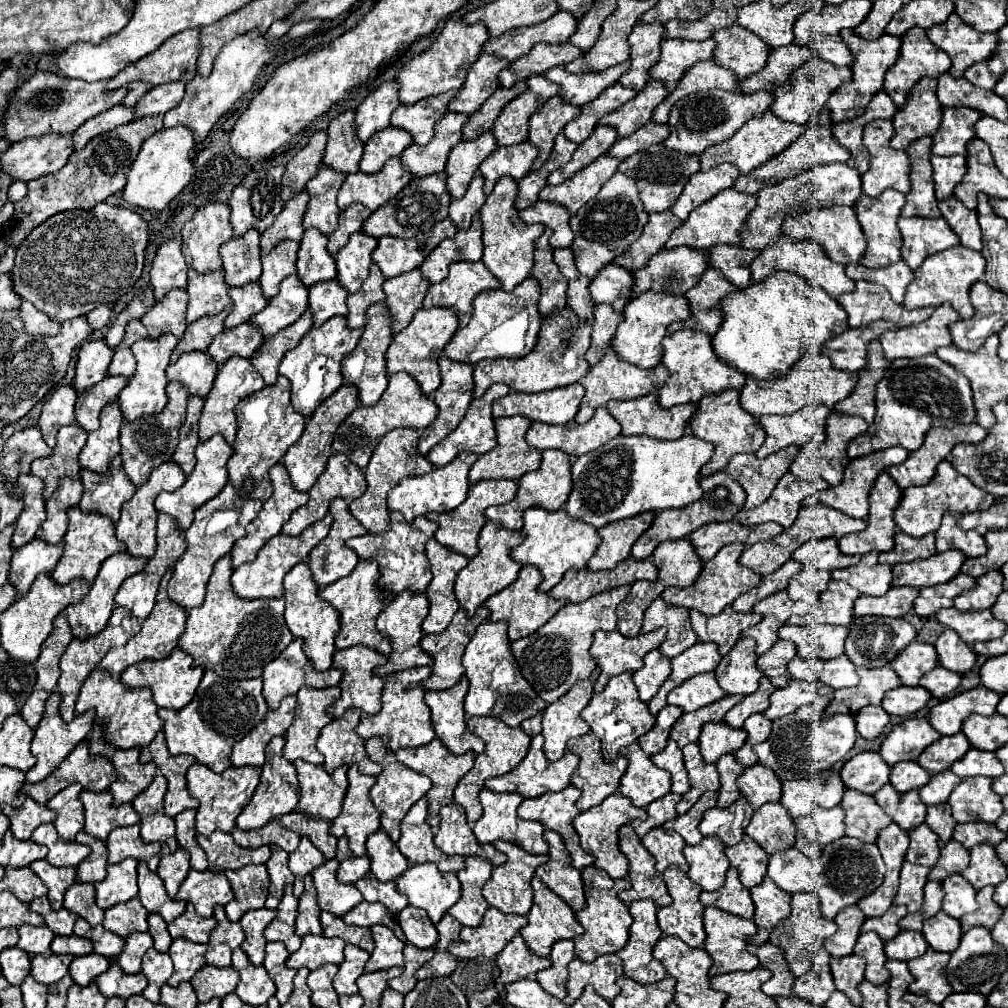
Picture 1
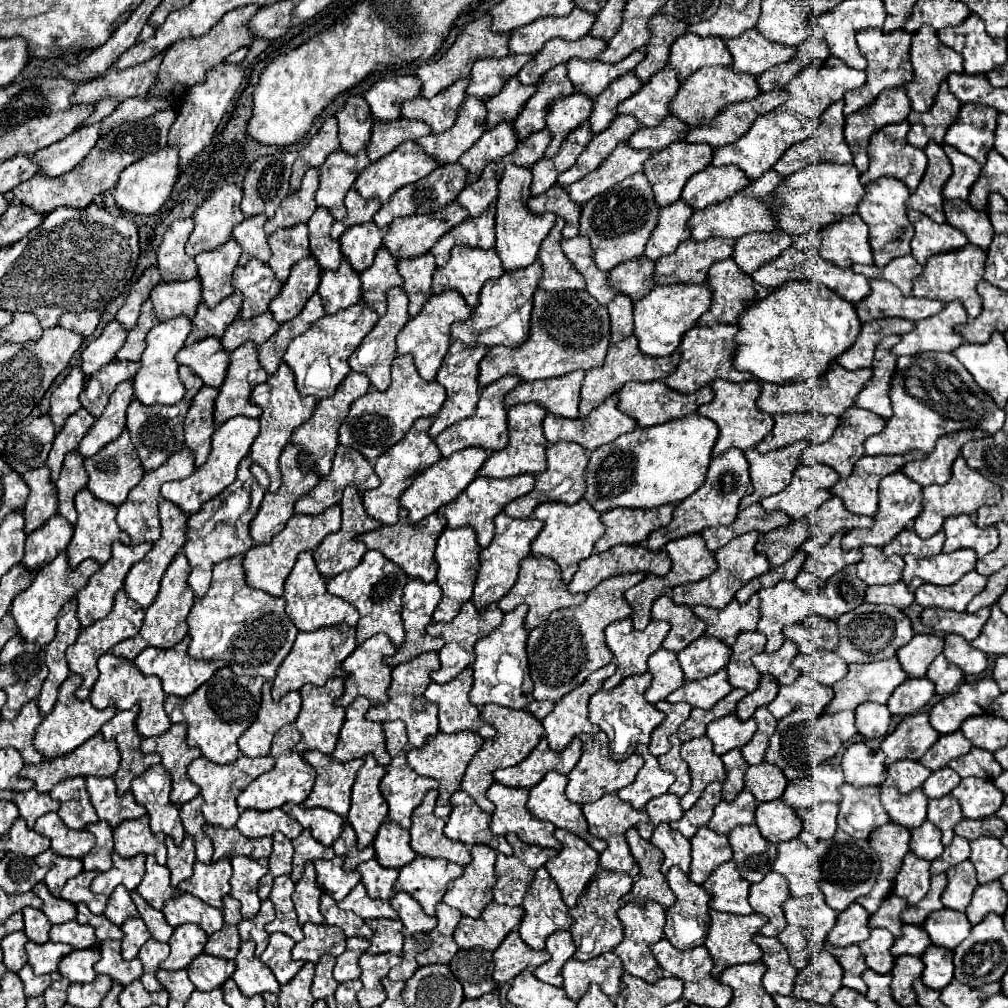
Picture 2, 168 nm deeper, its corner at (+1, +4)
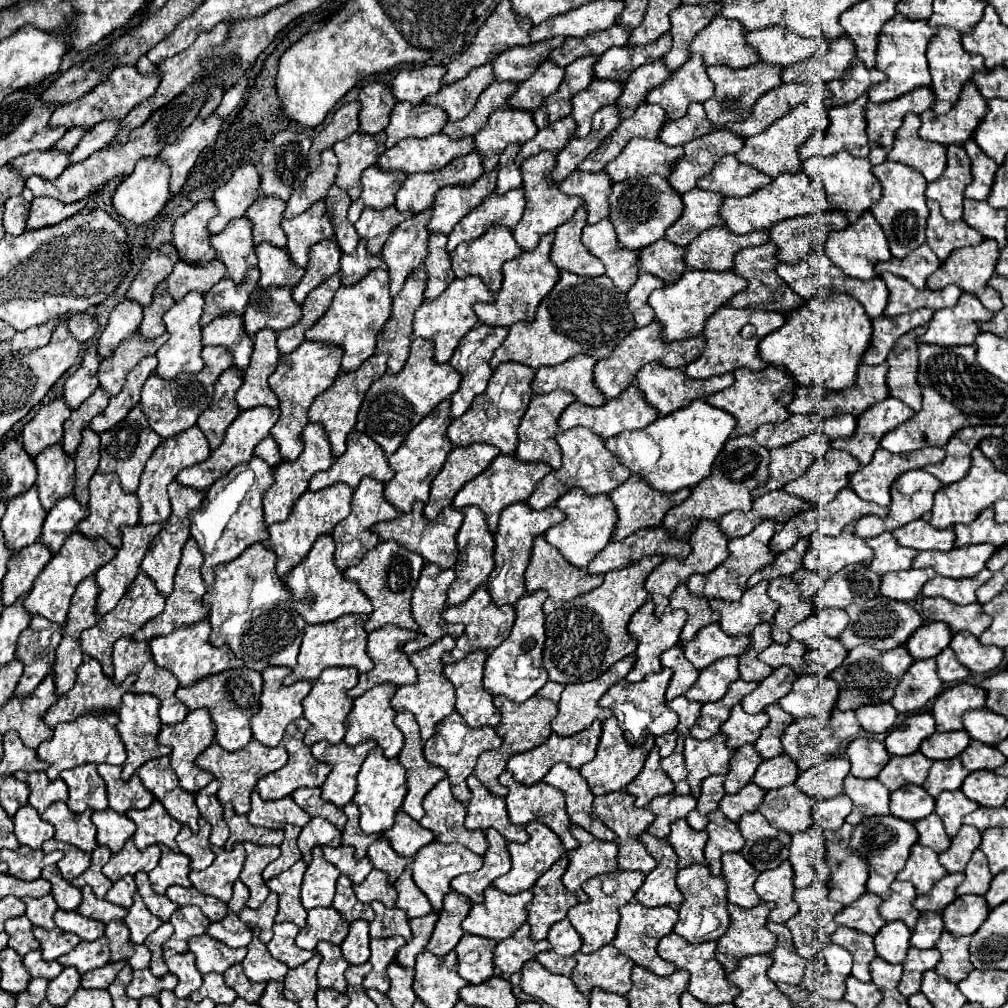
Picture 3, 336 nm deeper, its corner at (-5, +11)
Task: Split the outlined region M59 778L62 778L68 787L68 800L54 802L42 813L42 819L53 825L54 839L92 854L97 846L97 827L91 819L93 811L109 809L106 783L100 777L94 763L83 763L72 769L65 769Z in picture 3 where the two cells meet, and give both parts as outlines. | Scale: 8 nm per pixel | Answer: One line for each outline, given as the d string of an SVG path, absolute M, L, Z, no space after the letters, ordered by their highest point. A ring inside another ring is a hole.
M83 763L72 769L65 769L59 778L62 778L68 787L69 797L65 803L73 813L83 813L87 809L109 809L106 783L94 763Z
M57 801L41 816L44 821L53 825L54 839L92 854L97 846L97 827L92 822L92 815L92 809L73 813L65 802Z

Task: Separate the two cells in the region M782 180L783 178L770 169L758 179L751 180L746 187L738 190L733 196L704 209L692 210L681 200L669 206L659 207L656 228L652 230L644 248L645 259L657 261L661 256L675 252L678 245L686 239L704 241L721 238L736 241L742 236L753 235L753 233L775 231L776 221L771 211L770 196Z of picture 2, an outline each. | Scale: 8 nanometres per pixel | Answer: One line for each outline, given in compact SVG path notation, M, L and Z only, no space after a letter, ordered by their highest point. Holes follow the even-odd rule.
M770 169L763 176L756 180L751 180L746 187L738 190L733 196L722 200L704 209L693 210L691 218L688 220L688 230L690 239L704 241L708 239L733 239L736 241L742 236L753 235L753 233L763 233L775 231L776 221L774 220L770 196L783 178Z
M681 200L659 207L656 228L644 248L645 259L657 261L661 256L675 252L683 240L690 239L688 220L692 213L693 210Z

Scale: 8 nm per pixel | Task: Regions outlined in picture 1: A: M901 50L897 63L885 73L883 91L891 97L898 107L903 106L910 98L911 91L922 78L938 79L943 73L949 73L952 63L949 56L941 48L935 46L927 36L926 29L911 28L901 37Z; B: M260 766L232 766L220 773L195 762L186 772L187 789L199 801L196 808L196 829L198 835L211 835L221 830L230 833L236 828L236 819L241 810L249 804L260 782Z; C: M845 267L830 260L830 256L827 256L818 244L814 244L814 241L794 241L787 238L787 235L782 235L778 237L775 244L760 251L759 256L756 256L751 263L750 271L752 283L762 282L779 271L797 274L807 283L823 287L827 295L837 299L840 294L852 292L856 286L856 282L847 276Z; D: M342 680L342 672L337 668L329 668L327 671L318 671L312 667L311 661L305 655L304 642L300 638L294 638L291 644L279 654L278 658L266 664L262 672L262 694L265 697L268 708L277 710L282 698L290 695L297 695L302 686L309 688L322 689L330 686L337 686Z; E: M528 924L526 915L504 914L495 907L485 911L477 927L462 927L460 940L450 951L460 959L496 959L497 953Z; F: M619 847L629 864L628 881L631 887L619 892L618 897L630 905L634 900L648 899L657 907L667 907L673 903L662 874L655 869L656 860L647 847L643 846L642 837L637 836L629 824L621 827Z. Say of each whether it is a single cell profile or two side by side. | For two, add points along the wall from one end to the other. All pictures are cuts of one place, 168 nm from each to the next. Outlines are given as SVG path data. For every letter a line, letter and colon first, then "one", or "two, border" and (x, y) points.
A: one
B: one
C: one
D: one
E: one
F: one

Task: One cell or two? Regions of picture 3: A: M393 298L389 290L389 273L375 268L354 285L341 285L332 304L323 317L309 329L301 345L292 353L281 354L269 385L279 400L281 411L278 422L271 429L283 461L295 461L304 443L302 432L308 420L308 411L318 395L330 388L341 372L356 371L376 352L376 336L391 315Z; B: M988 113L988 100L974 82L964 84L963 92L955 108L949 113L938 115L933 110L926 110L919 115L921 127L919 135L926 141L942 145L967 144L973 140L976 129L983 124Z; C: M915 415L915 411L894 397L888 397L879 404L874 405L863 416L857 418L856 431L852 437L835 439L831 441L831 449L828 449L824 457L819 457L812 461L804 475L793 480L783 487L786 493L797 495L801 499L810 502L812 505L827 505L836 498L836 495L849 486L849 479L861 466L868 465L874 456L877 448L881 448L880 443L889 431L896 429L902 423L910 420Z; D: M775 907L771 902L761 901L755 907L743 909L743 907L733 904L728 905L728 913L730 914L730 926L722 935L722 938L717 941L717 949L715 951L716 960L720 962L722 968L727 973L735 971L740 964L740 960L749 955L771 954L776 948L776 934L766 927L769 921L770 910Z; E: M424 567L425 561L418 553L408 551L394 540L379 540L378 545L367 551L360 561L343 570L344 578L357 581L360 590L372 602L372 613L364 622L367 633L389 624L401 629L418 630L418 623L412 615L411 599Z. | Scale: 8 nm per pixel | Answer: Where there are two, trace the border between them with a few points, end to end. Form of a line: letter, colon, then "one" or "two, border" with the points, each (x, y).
A: two, border (306, 340), (337, 344), (342, 350), (341, 371)
B: one
C: two, border (831, 448), (847, 450), (861, 465)
D: one
E: one

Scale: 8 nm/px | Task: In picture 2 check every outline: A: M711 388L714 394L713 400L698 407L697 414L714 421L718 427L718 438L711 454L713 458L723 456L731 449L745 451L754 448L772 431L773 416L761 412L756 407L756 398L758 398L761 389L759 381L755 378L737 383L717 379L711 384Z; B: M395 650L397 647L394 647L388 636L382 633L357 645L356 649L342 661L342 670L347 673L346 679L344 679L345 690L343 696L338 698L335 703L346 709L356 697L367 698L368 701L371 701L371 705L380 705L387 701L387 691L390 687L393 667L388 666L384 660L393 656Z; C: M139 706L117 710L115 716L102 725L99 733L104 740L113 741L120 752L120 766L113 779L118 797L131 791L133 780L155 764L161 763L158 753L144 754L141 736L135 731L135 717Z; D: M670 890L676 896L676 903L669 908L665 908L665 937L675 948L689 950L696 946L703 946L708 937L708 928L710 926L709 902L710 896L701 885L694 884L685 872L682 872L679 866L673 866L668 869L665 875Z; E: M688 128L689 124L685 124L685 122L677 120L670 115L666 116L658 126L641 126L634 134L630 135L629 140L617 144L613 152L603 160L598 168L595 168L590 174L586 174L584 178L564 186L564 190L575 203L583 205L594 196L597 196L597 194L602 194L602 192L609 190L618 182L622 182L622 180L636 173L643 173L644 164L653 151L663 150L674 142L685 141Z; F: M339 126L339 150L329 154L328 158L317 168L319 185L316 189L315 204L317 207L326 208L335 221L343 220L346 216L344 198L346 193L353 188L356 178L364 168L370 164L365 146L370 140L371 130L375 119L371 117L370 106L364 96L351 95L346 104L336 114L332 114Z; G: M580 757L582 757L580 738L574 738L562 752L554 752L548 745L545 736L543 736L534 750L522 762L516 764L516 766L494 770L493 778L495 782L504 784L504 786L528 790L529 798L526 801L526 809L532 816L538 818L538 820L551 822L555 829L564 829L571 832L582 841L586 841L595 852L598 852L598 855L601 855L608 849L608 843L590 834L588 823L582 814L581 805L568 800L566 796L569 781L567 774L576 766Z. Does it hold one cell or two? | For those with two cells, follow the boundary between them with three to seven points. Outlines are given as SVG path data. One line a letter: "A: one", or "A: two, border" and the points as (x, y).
A: one
B: one
C: one
D: one
E: two, border (625, 142), (635, 149), (648, 149), (652, 151)
F: two, border (364, 149), (362, 148), (353, 155), (339, 150)
G: two, border (566, 775), (551, 770), (528, 790)

